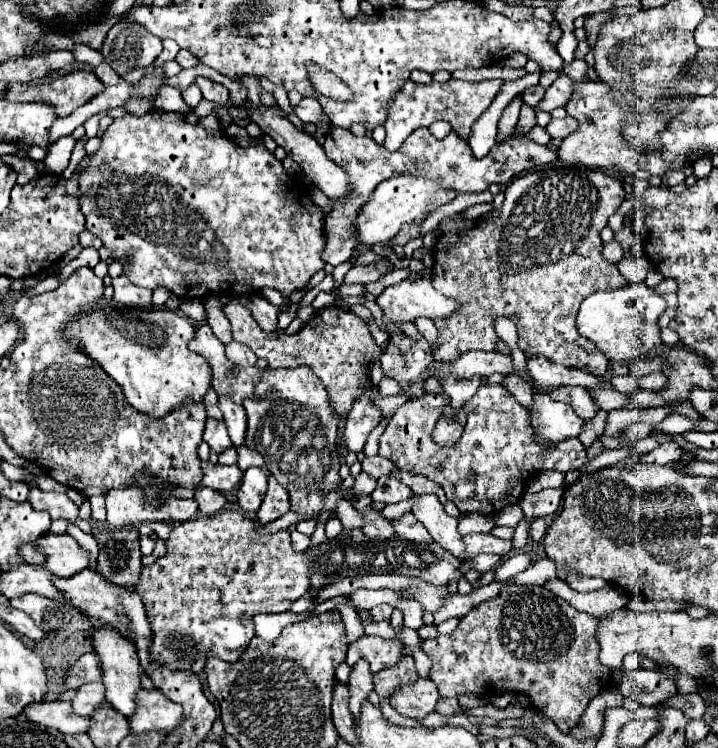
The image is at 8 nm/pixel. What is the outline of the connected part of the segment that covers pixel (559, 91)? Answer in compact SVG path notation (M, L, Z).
M562 72L562 74L554 80L554 84L546 90L544 100L540 102L540 110L552 112L552 110L558 108L558 106L566 106L566 102L570 100L570 94L572 94L572 90L574 90L574 86L576 86L576 82L574 82L568 74Z

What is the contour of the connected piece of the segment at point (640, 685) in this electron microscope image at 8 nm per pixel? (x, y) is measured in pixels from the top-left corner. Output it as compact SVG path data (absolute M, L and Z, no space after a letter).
M646 668L626 672L618 690L642 706L658 706L676 696L676 686L670 676Z

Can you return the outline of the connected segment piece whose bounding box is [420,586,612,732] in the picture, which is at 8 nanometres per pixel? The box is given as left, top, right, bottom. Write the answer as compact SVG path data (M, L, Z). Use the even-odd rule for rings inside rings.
M508 586L496 598L490 598L470 610L452 634L438 636L434 640L422 640L420 648L432 658L430 678L436 682L442 696L460 694L486 694L486 688L494 692L518 692L530 698L532 706L552 718L562 732L570 732L580 726L580 718L590 700L598 696L610 682L610 668L598 660L596 640L598 620L586 612L578 612L566 600L540 586Z

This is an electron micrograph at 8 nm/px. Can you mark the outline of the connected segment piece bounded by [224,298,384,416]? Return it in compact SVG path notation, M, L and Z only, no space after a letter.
M236 298L224 306L224 314L232 326L232 340L250 346L270 368L308 366L322 380L330 396L330 406L338 416L346 416L352 410L352 404L366 392L370 384L370 368L384 354L384 348L374 342L366 322L338 306L320 308L296 334L264 332L252 312Z

